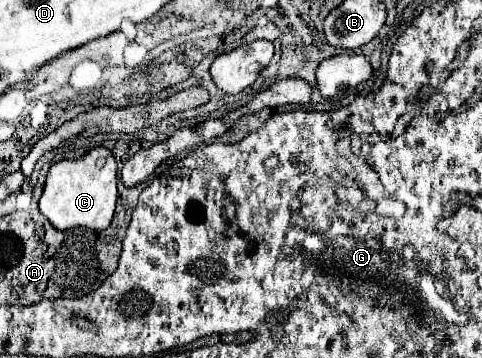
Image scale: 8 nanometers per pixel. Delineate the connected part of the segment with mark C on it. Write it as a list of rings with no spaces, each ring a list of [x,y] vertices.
[[[93,148],[81,158],[59,160],[51,164],[43,194],[39,198],[41,214],[57,228],[67,230],[75,226],[91,226],[105,230],[111,224],[117,202],[117,162],[107,148]]]

